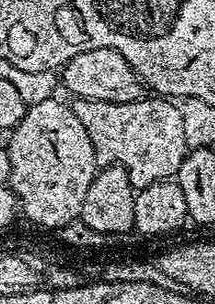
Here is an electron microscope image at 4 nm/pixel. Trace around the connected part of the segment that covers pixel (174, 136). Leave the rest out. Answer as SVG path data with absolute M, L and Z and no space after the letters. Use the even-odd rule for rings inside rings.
M143 95L133 103L105 103L80 97L72 100L70 106L77 119L81 119L81 127L85 127L85 132L89 135L89 143L93 143L96 162L103 167L120 165L129 175L129 183L137 191L157 181L174 178L179 172L181 163L187 157L189 146L185 139L182 111L174 100L164 99L158 95Z

